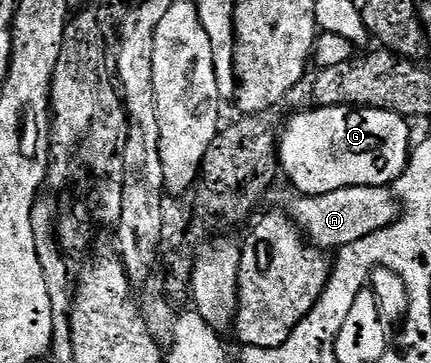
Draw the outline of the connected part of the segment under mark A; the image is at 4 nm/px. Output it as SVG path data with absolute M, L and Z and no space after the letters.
M350 186L342 190L330 190L321 196L295 197L290 215L297 228L315 247L321 250L339 250L390 226L400 219L401 205L391 196L387 187Z

